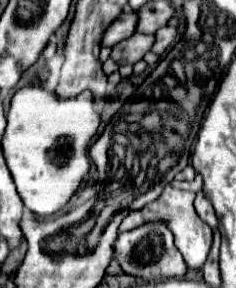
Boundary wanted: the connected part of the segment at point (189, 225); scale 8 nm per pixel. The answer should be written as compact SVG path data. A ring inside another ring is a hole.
M165 186L163 194L147 204L145 208L141 210L135 210L135 212L129 212L127 218L121 222L121 230L131 230L143 222L151 222L151 220L167 220L171 232L175 234L175 244L179 248L179 252L183 254L185 262L189 268L201 268L207 254L209 254L209 248L211 248L211 242L213 242L213 232L211 228L207 228L207 224L203 224L203 220L199 220L199 216L195 216L195 208L193 208L193 198L195 198L195 192L187 192L187 190L179 190L179 188L173 188L173 186Z

